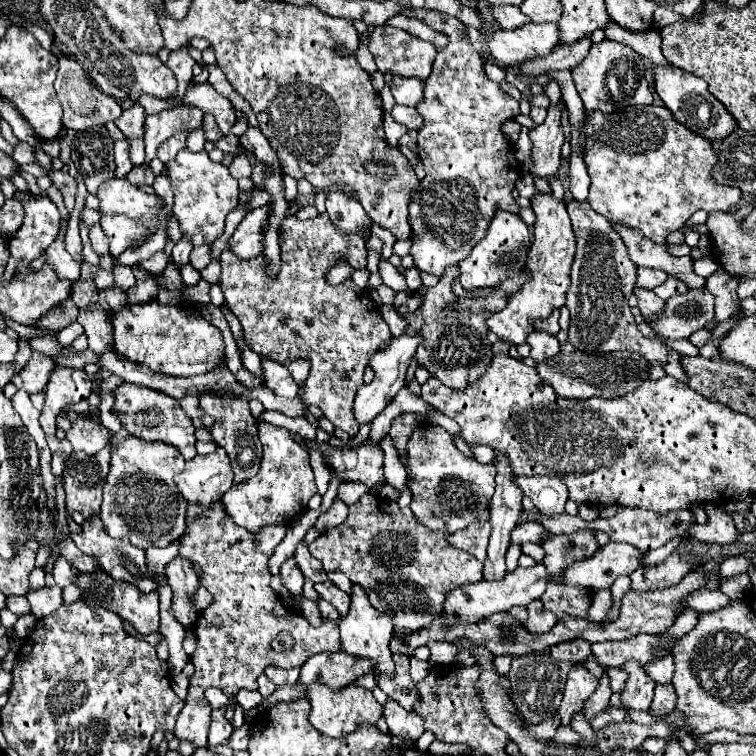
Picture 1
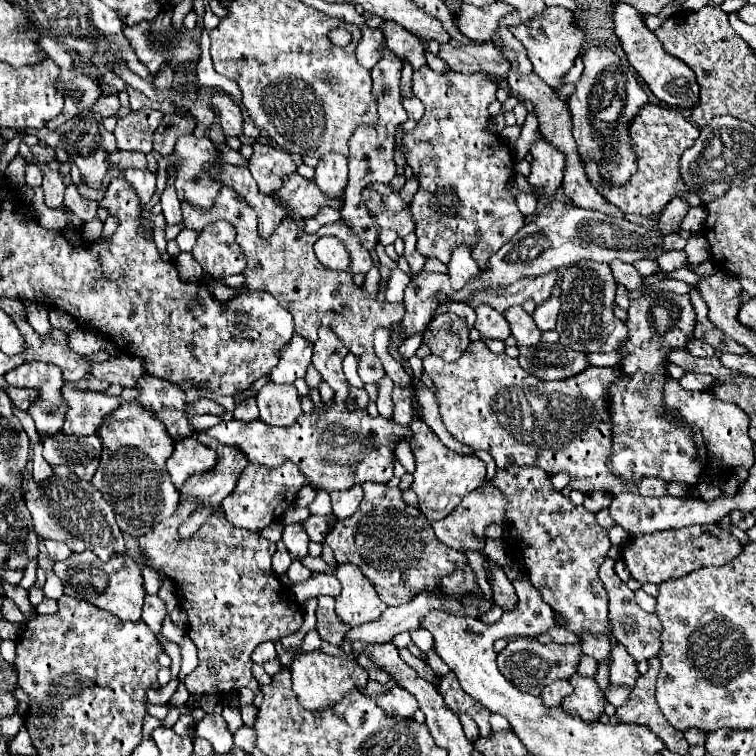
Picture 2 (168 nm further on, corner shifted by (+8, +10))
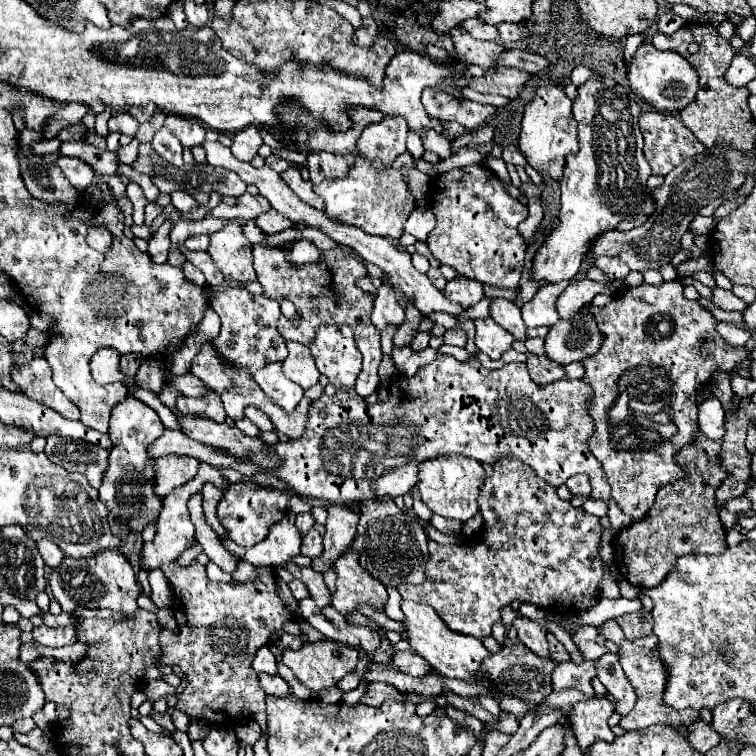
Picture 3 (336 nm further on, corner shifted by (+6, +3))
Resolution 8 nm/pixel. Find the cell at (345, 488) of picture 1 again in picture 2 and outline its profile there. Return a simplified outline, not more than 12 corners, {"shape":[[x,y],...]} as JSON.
{"shape":[[362,486],[330,492],[336,518],[348,518],[362,502]]}

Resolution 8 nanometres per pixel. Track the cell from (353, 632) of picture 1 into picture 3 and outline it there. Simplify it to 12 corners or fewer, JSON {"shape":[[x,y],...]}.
{"shape":[[348,551],[332,565],[332,605],[348,615],[358,603],[386,603],[386,587]]}

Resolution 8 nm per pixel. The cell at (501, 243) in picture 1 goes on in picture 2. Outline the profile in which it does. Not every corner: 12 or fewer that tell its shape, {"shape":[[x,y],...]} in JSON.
{"shape":[[462,244],[452,252],[448,274],[460,290],[480,272],[472,248]]}

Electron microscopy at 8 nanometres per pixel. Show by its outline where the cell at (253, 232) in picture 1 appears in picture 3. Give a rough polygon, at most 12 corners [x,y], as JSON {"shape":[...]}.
{"shape":[[356,155],[314,191],[328,217],[398,241],[416,201],[402,175]]}

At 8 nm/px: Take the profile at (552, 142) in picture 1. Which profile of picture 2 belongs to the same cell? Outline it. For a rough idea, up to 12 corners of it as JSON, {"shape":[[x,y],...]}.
{"shape":[[577,57],[573,67],[566,72],[565,83],[577,82],[582,75],[584,65]]}

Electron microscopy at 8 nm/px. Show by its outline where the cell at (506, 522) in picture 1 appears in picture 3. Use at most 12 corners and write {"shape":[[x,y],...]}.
{"shape":[[518,619],[518,639],[540,659],[552,659],[546,631]]}

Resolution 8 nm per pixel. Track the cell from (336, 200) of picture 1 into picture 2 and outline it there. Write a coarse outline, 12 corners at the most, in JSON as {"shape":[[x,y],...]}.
{"shape":[[322,156],[316,184],[324,196],[342,200],[348,184],[346,158]]}

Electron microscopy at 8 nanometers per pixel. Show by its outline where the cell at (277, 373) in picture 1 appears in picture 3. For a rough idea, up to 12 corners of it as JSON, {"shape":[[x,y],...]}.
{"shape":[[288,341],[284,375],[304,389],[320,371],[308,347]]}

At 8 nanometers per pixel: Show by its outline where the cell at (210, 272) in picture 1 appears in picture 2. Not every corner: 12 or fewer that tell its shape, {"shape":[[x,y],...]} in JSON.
{"shape":[[208,224],[192,250],[212,278],[240,274],[234,226]]}

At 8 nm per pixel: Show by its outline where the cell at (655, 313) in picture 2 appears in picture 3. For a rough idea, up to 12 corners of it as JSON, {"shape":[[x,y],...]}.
{"shape":[[682,283],[586,305],[592,455],[634,521],[750,357]]}

